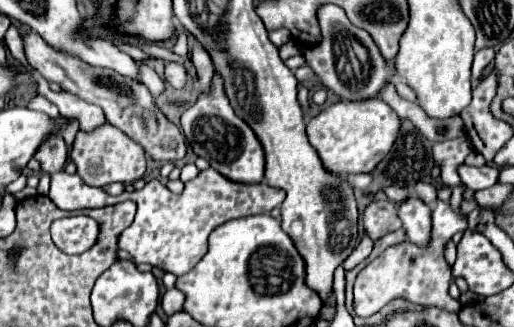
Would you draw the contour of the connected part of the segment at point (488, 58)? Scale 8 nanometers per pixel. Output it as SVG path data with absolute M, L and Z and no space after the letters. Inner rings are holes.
M492 48L478 50L476 56L474 56L474 64L472 64L472 78L474 78L474 80L480 80L484 68L486 68L492 60L494 60L494 50L492 50Z

